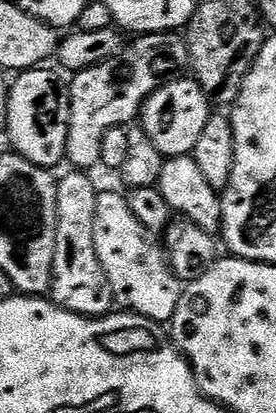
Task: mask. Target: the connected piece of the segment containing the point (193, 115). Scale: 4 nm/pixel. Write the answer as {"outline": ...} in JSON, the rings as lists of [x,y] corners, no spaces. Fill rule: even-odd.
{"outline":[[[193,79],[170,81],[157,89],[142,107],[140,128],[156,143],[163,158],[185,157],[193,154],[196,142],[204,131],[212,112],[212,102],[206,92]],[[187,80],[187,81],[186,81]]]}

